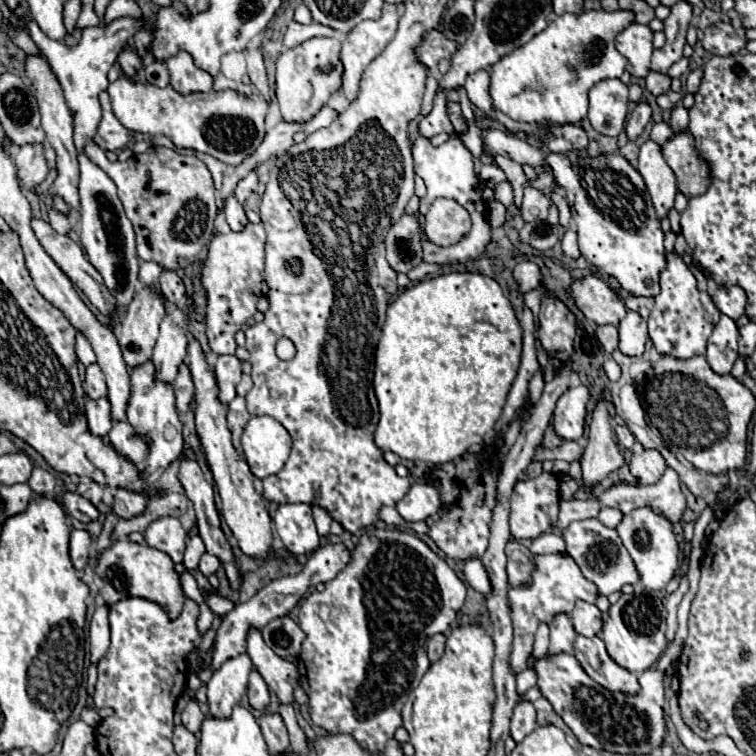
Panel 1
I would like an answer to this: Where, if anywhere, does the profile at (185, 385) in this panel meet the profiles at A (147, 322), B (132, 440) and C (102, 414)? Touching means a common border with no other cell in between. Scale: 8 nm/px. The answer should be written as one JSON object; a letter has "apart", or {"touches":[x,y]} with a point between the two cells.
{"A":"apart","B":"apart","C":"apart"}

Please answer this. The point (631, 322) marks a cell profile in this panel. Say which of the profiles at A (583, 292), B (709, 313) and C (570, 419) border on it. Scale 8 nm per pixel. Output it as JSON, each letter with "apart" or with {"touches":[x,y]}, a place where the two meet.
{"A":{"touches":[623,318]},"B":{"touches":[647,329]},"C":"apart"}

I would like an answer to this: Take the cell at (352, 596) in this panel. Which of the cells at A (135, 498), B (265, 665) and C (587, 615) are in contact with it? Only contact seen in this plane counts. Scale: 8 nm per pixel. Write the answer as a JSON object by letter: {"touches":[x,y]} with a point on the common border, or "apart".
{"A":"apart","B":{"touches":[298,674]},"C":"apart"}

